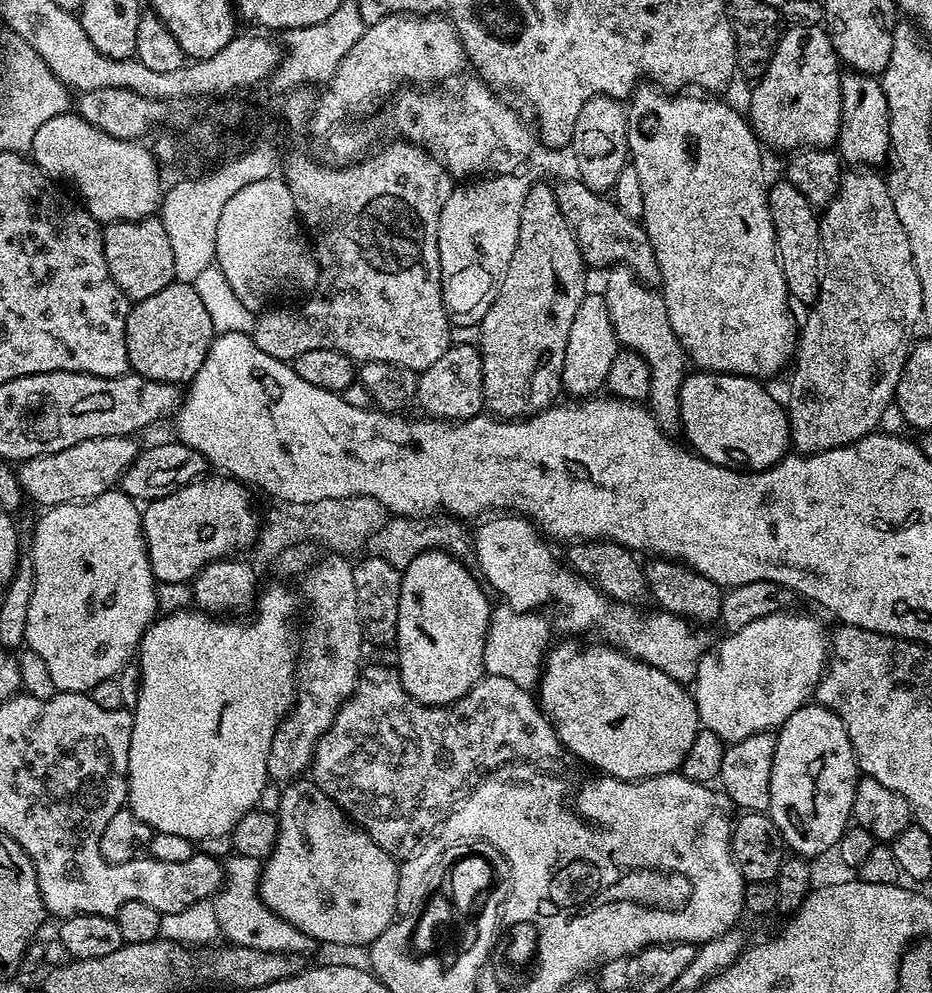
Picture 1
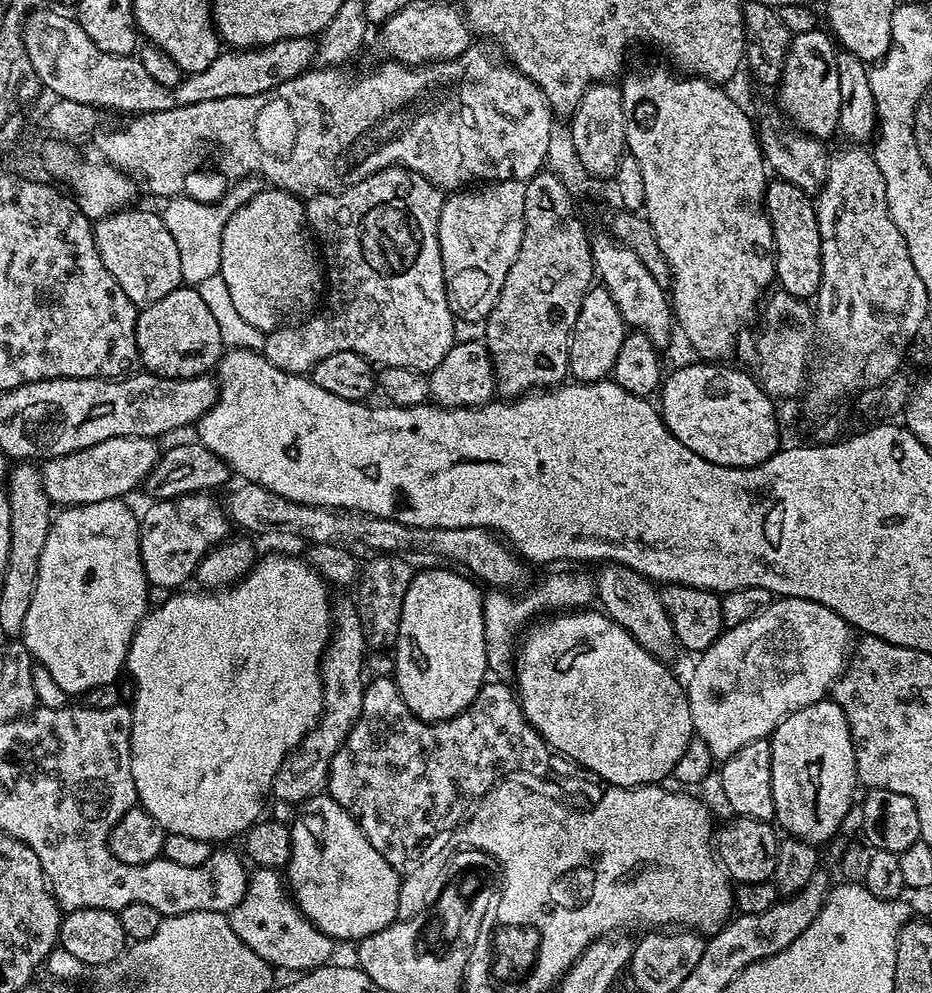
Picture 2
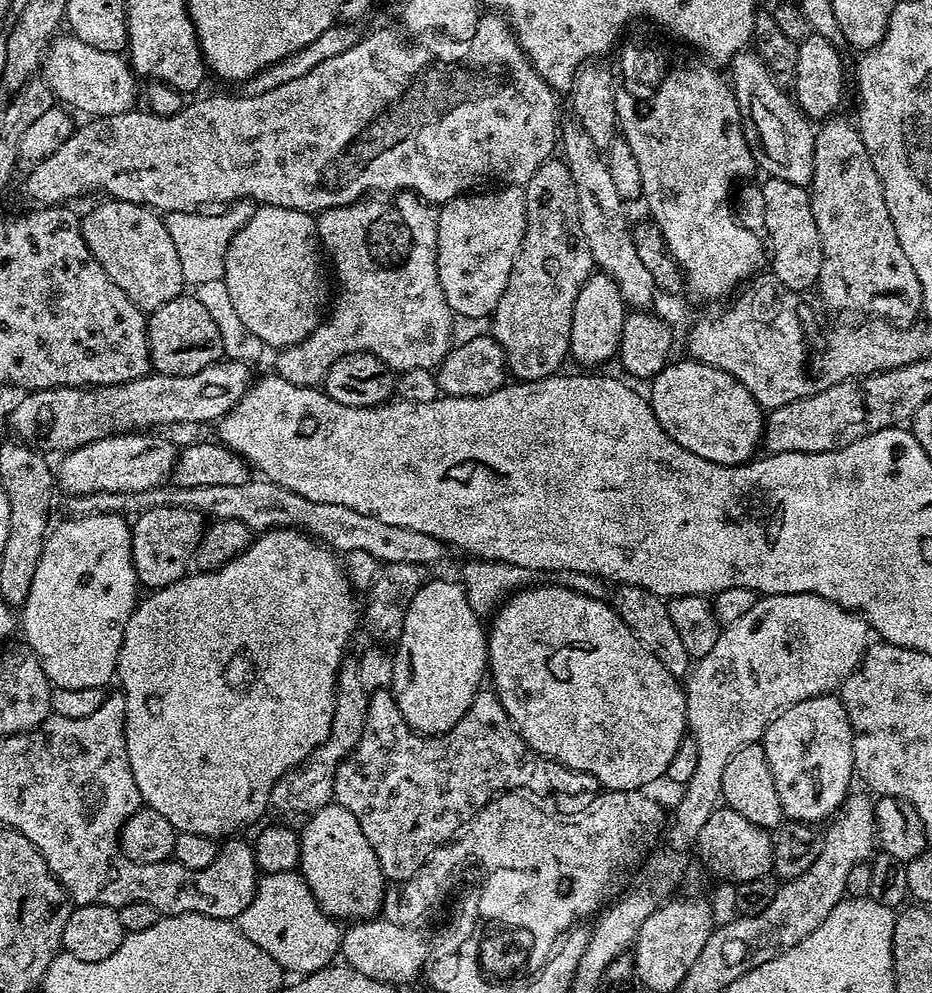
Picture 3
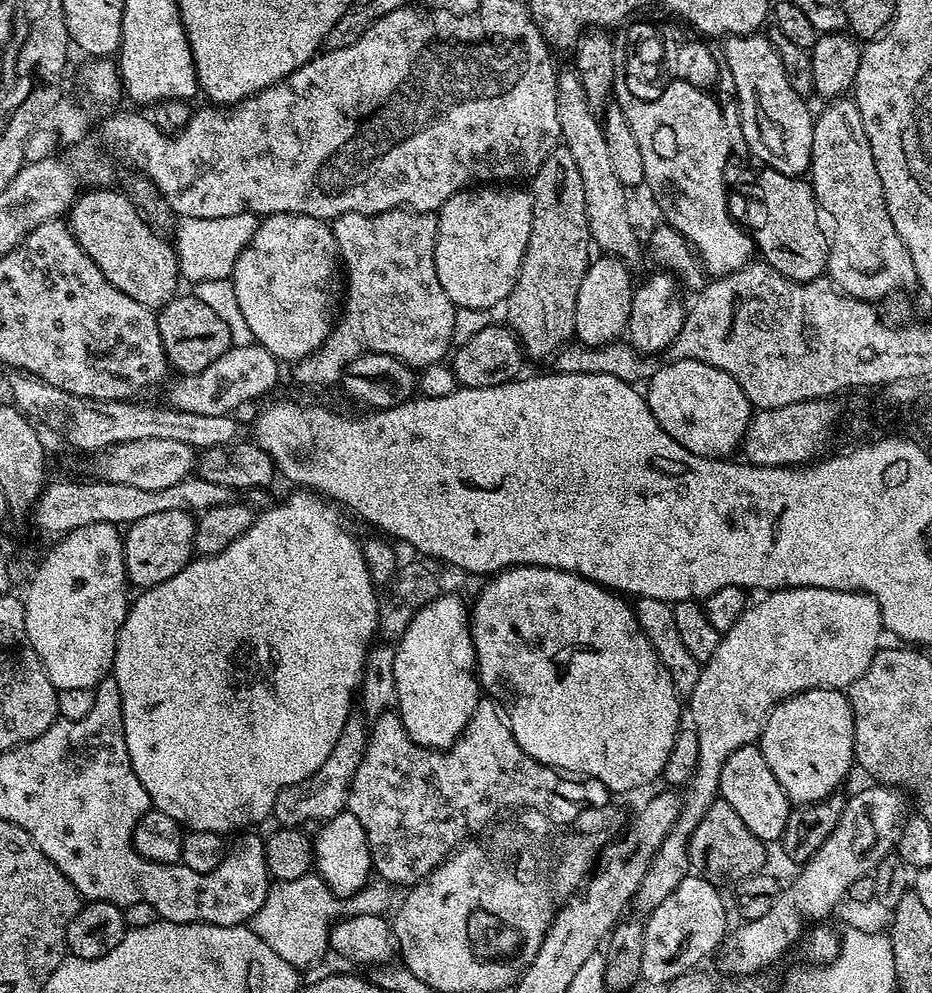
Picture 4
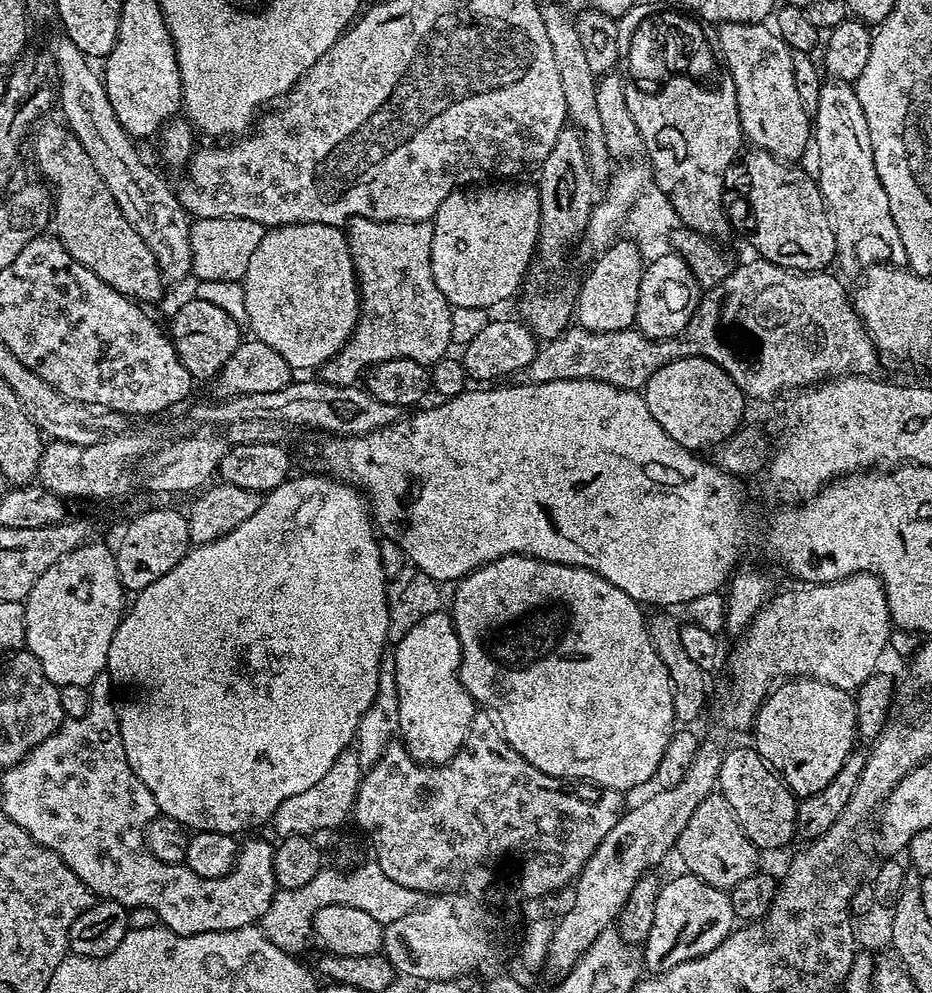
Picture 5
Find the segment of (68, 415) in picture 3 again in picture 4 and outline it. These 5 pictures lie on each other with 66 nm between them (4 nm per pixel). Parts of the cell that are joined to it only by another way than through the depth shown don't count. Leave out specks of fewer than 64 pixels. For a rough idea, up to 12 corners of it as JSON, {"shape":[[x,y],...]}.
{"shape":[[261,344],[167,385],[179,412],[227,416],[274,391],[281,361]]}

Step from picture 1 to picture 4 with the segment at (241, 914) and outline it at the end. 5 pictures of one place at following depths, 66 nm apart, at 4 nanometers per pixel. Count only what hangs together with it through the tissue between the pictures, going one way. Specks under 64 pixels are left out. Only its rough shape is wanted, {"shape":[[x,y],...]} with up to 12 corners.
{"shape":[[319,874],[277,880],[250,927],[297,970],[322,963],[338,918],[384,916],[393,889],[343,900]]}

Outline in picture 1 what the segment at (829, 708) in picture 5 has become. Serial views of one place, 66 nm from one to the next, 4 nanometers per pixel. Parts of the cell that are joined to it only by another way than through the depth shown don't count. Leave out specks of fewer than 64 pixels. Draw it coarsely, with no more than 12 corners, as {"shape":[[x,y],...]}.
{"shape":[[809,702],[775,733],[772,817],[795,855],[850,827],[856,755]]}

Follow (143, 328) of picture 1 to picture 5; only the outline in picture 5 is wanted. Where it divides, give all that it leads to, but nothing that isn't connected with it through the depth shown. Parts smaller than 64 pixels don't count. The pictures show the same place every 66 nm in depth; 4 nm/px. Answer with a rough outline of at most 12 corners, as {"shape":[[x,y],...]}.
{"shape":[[189,298],[170,335],[182,366],[211,381],[242,342],[230,314]]}

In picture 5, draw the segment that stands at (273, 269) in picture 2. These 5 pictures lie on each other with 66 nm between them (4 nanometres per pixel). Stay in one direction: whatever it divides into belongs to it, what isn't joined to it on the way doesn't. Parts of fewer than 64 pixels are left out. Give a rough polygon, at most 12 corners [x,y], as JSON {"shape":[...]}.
{"shape":[[335,224],[267,229],[242,283],[251,335],[319,370],[360,317]]}

